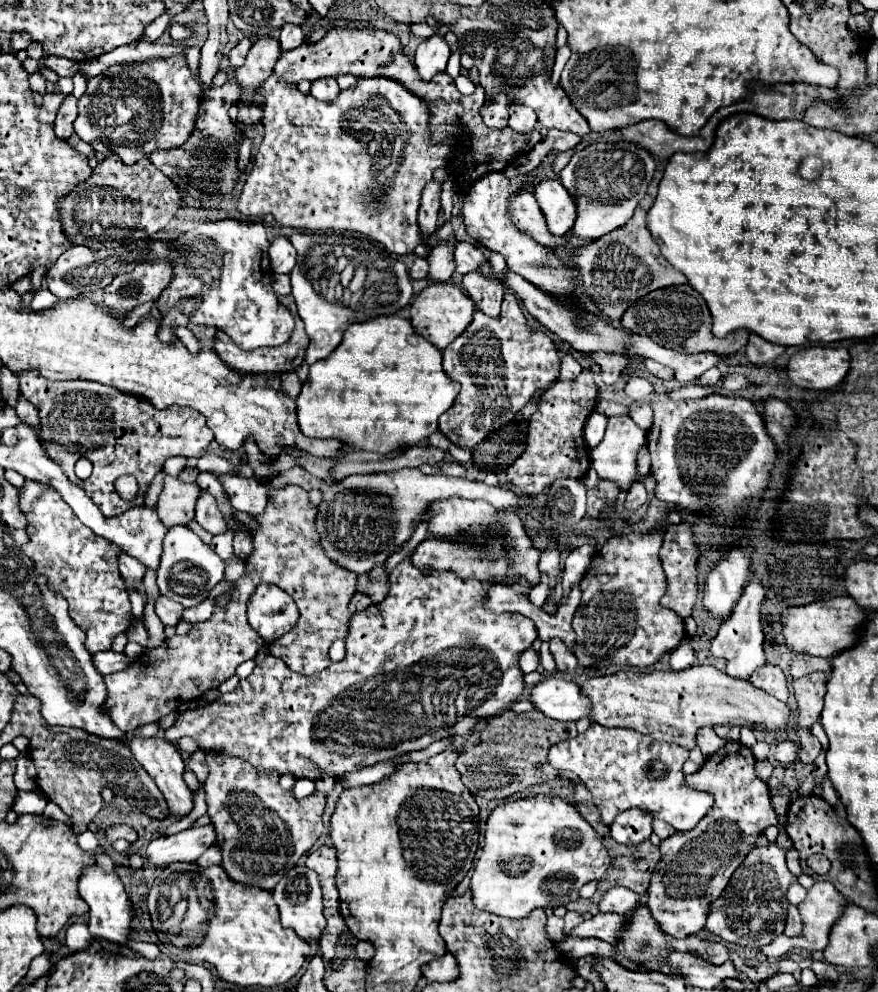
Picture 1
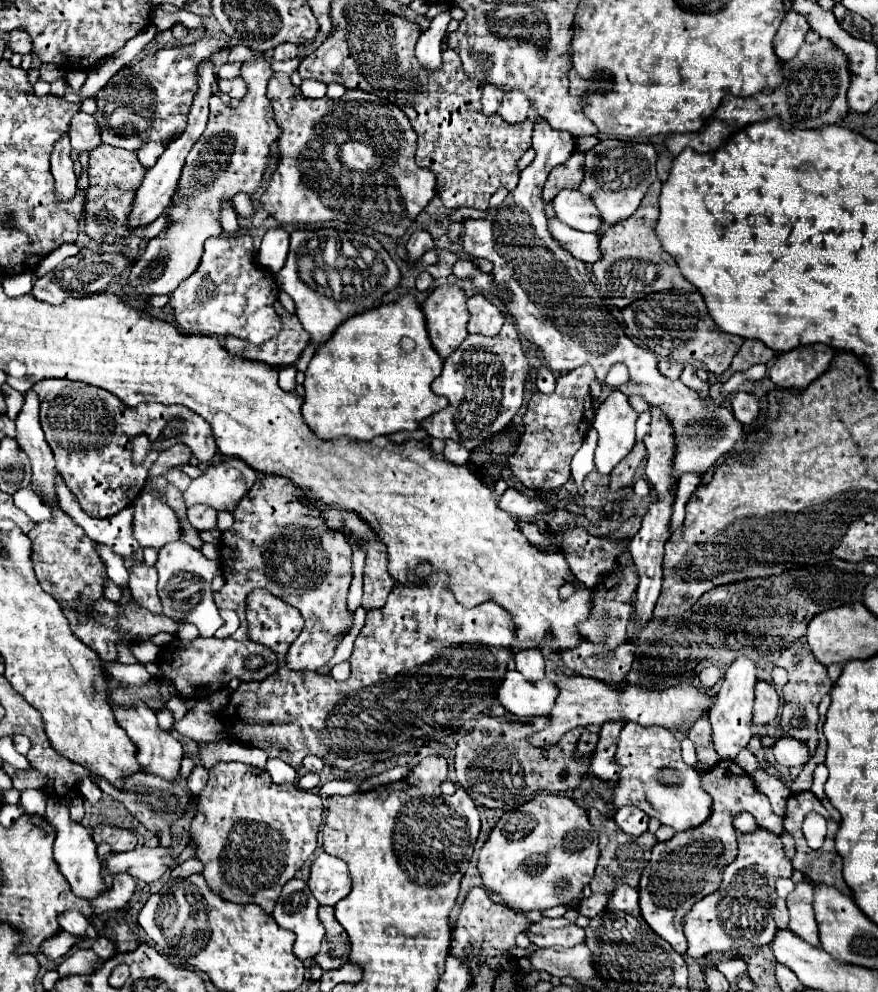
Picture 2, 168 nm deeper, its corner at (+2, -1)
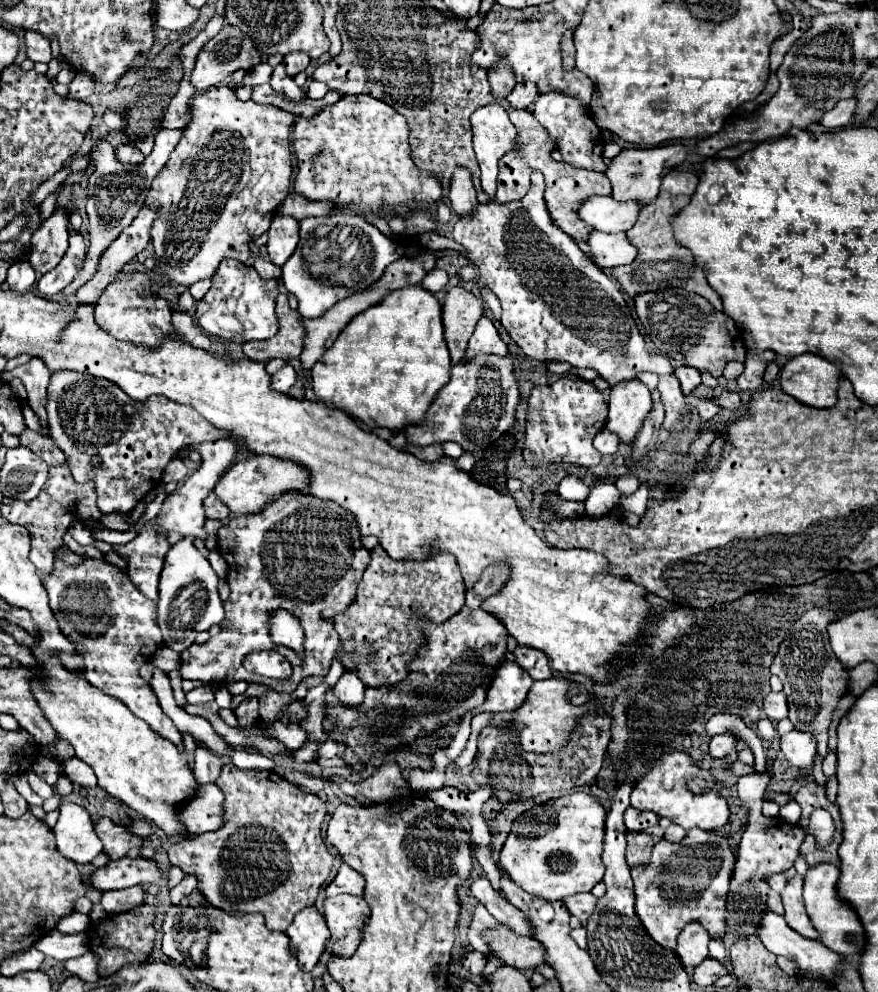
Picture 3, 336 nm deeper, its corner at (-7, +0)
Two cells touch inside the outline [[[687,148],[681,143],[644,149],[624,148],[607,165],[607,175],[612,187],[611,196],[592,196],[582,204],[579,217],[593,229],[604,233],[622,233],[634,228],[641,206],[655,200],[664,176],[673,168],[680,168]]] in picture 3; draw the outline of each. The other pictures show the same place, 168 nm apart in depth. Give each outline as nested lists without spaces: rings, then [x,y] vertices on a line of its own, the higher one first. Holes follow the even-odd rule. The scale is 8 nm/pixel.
[[[681,143],[662,145],[644,149],[624,148],[607,165],[607,175],[612,187],[612,198],[616,201],[638,201],[641,206],[655,200],[664,176],[673,168],[680,168],[686,157],[687,148]]]
[[[592,196],[582,204],[579,217],[593,229],[604,233],[622,233],[634,228],[641,203],[616,201],[612,196]]]

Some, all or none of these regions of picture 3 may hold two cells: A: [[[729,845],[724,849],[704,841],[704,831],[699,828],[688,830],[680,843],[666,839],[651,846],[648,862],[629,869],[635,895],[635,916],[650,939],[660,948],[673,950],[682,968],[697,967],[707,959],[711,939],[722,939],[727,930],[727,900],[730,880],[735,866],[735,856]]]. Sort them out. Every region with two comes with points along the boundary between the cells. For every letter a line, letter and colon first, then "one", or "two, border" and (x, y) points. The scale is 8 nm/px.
A: two, border (711, 938), (697, 922), (692, 921), (679, 933), (674, 949)

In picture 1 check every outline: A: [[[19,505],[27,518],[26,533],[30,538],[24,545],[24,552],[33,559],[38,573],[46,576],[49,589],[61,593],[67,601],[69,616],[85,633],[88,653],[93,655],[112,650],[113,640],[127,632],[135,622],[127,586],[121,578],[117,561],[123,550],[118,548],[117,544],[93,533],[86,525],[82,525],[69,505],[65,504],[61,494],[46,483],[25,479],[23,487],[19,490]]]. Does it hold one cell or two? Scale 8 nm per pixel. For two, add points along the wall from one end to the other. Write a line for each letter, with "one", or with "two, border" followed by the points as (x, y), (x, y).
A: one

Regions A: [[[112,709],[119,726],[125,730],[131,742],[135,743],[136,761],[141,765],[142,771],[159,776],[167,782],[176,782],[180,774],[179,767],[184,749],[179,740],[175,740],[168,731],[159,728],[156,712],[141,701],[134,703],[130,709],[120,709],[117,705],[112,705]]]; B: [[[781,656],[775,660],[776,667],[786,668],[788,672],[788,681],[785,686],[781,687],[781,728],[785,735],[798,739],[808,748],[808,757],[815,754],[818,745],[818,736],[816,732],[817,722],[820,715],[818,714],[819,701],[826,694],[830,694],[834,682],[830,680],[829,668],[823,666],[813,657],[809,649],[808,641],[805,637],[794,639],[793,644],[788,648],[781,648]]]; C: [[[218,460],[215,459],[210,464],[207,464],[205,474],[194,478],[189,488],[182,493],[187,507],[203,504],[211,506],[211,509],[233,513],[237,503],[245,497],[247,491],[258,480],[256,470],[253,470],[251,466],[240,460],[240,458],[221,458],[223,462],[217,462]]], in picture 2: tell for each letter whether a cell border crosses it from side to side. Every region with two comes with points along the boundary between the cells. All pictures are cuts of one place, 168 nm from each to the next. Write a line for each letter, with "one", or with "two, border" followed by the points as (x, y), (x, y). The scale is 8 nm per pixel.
A: one
B: one
C: one

